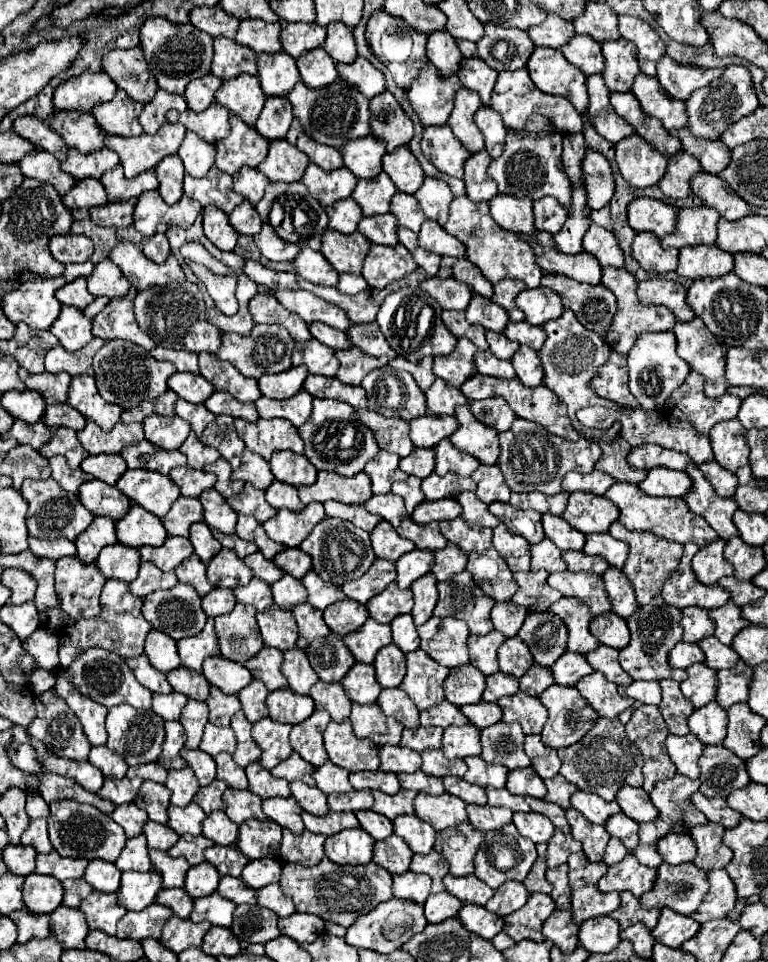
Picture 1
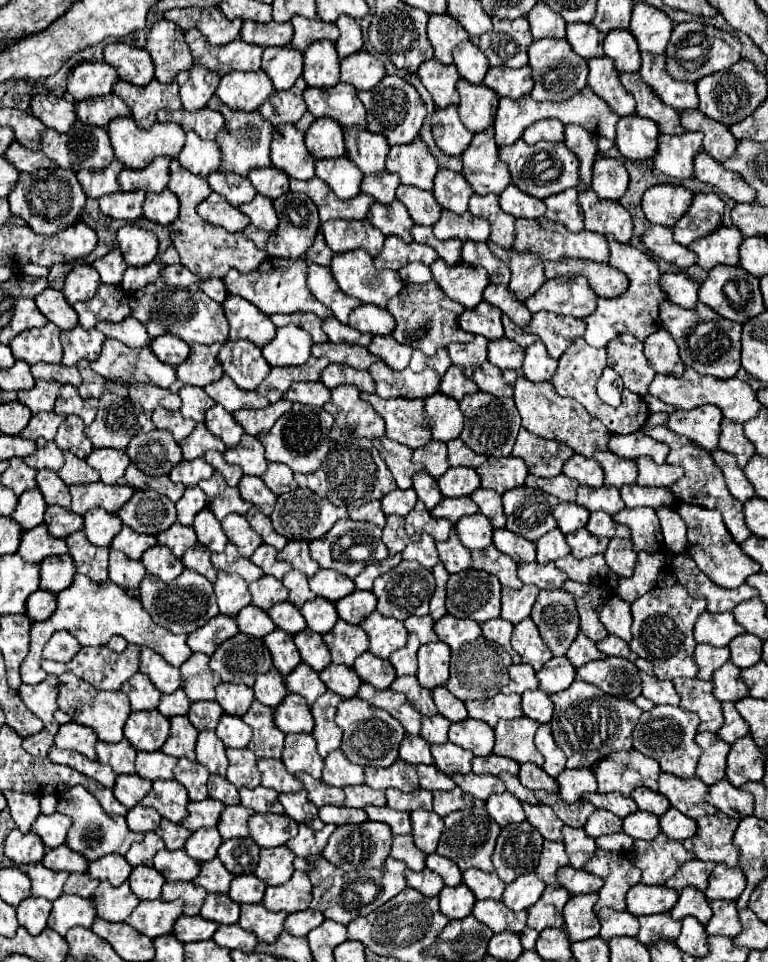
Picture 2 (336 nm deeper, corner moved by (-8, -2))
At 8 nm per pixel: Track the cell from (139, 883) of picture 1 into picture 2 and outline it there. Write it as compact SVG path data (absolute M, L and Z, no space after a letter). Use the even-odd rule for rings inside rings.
M143 864L133 868L129 876L129 886L139 900L157 900L161 896L163 882L165 878L155 868L149 868Z

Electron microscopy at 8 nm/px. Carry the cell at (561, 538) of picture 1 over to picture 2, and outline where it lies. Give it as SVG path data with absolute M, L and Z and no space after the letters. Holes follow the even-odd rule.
M561 502L559 508L555 508L553 512L555 520L557 520L557 528L567 536L575 530L585 528L587 520L589 520L589 512L583 506L577 506L573 502Z

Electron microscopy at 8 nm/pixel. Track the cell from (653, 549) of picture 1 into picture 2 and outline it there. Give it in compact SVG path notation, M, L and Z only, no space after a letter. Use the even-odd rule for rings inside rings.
M625 508L613 516L617 524L625 524L631 528L631 540L635 552L663 552L663 534L659 528L659 518L653 508Z

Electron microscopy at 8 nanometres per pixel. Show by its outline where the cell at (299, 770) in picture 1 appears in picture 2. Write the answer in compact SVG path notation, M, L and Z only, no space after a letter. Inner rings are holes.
M289 734L285 736L283 748L283 764L291 774L307 772L315 780L321 780L323 758L315 750L315 740L311 734Z

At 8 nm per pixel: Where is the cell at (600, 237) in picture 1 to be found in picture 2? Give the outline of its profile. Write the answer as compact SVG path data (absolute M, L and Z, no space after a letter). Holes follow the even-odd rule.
M593 190L579 194L579 204L585 214L585 228L603 236L613 236L617 242L627 244L633 234L633 220L629 212L613 200L601 200Z

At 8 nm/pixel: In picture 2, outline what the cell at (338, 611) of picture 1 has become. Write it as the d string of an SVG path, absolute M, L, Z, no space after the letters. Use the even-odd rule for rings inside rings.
M355 590L353 594L345 596L343 600L337 600L335 608L337 608L337 614L341 620L357 626L375 610L375 604L377 604L377 600L375 600L373 592Z

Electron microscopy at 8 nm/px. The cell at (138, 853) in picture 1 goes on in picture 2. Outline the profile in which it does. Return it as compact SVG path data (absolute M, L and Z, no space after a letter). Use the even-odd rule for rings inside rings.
M147 832L143 842L133 844L133 846L127 850L125 858L127 858L127 862L129 862L133 868L139 866L139 864L153 866L153 856L155 856L159 850L163 850L163 848L165 848L163 840L161 840L155 832Z

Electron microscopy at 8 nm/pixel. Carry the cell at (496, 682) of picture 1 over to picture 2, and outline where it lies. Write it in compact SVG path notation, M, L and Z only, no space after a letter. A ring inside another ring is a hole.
M517 664L509 668L509 684L501 688L503 694L523 694L525 690L535 690L537 678L535 670L527 664Z

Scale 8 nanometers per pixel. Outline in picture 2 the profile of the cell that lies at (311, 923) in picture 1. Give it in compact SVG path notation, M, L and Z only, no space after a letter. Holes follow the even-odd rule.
M303 910L303 912L295 912L295 914L289 914L285 918L285 930L295 934L295 936L307 936L313 928L321 926L323 922L323 914L315 912L315 910Z

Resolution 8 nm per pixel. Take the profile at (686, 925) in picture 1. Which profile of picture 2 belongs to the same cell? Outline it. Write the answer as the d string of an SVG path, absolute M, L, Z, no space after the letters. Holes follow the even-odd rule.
M683 888L683 890L679 892L677 904L671 908L669 914L671 914L673 920L683 920L685 916L695 916L703 926L705 926L705 924L711 920L711 916L713 916L705 894L699 892L697 888Z

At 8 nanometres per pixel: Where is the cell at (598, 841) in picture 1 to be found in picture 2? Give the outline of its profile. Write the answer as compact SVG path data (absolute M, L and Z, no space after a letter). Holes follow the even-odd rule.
M595 810L587 824L585 824L585 832L591 838L599 838L605 834L613 834L613 832L621 832L621 818L617 818L615 814L607 812L607 810Z

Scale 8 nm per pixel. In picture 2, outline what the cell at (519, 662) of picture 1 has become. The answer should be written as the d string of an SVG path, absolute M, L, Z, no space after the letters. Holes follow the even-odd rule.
M525 618L523 622L515 624L511 644L521 654L523 662L533 666L535 670L539 670L549 658L553 658L553 654L547 650L545 642L541 640L539 630L535 628L531 618Z

